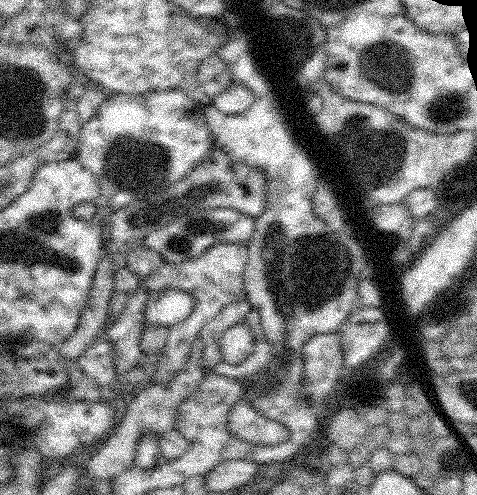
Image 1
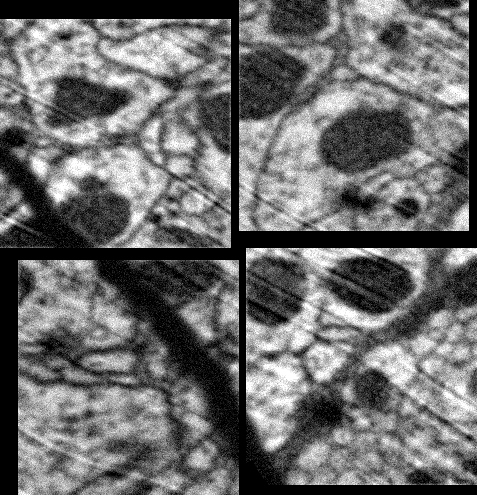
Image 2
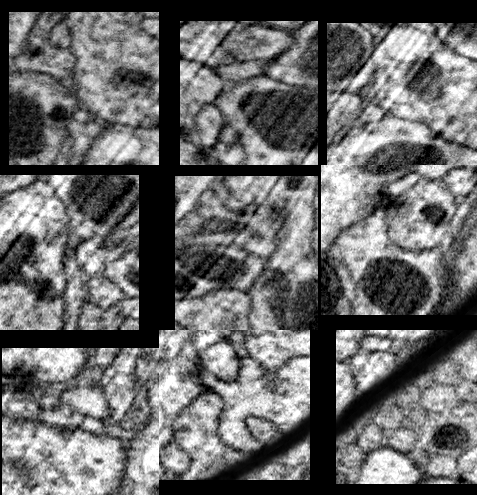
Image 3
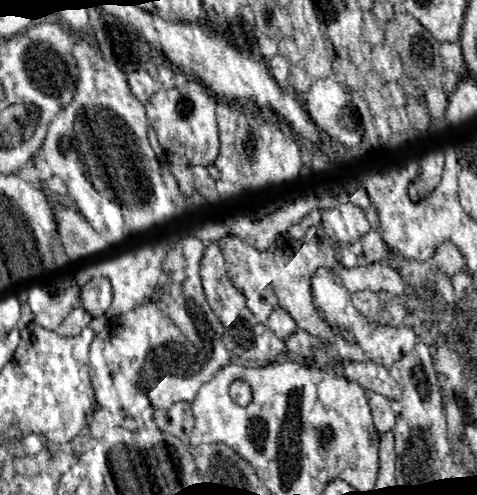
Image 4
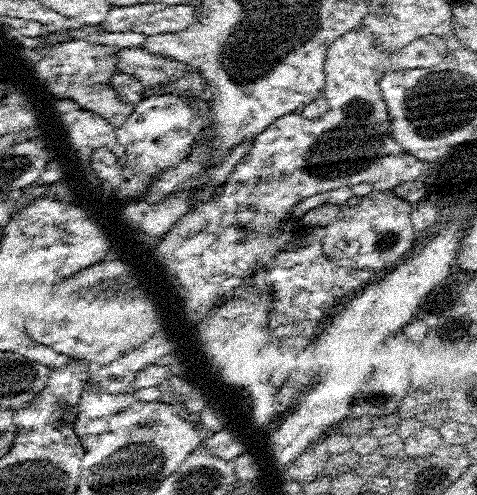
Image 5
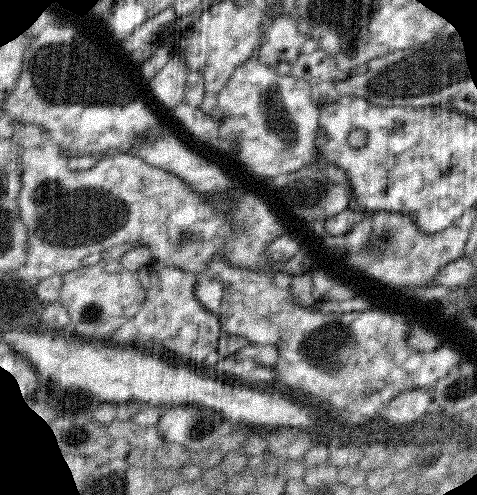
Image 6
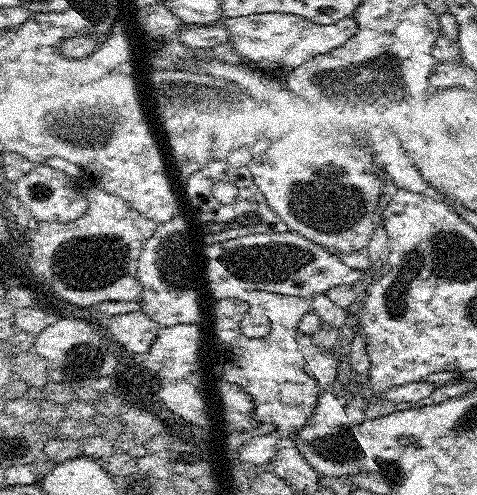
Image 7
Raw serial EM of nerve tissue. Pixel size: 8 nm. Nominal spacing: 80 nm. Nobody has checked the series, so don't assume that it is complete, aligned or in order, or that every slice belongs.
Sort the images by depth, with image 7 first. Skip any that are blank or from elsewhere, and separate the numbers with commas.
7, 2, 3, 1, 4, 6, 5

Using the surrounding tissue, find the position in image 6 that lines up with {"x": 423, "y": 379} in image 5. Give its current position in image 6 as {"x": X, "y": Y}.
{"x": 153, "y": 443}

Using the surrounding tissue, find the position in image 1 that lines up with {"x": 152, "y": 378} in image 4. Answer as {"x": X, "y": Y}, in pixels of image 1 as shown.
{"x": 127, "y": 147}

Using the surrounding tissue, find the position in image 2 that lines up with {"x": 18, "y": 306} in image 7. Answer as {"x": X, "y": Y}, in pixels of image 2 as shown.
{"x": 443, "y": 326}

